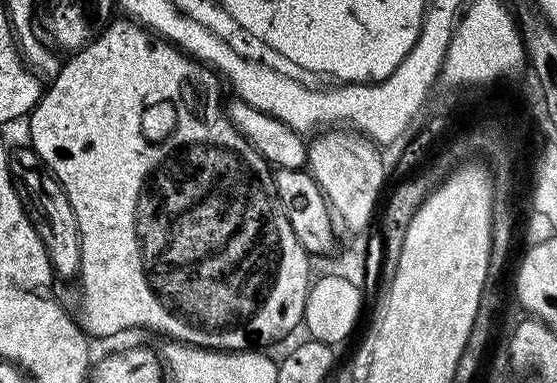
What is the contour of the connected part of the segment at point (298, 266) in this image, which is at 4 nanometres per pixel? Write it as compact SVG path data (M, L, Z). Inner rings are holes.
M129 18L121 19L107 23L90 43L63 63L28 117L29 147L58 179L64 194L68 194L68 202L72 202L72 210L76 214L76 226L80 226L80 270L77 279L82 280L82 301L78 304L76 316L81 327L94 337L118 336L125 328L142 326L183 343L186 336L200 336L202 330L218 331L243 325L263 308L286 318L300 318L312 283L311 253L307 252L300 238L296 238L296 230L292 230L292 222L288 222L284 214L271 165L230 125L229 118L224 114L224 99L218 93L219 77L215 69L143 25ZM194 80L206 80L206 100Z

